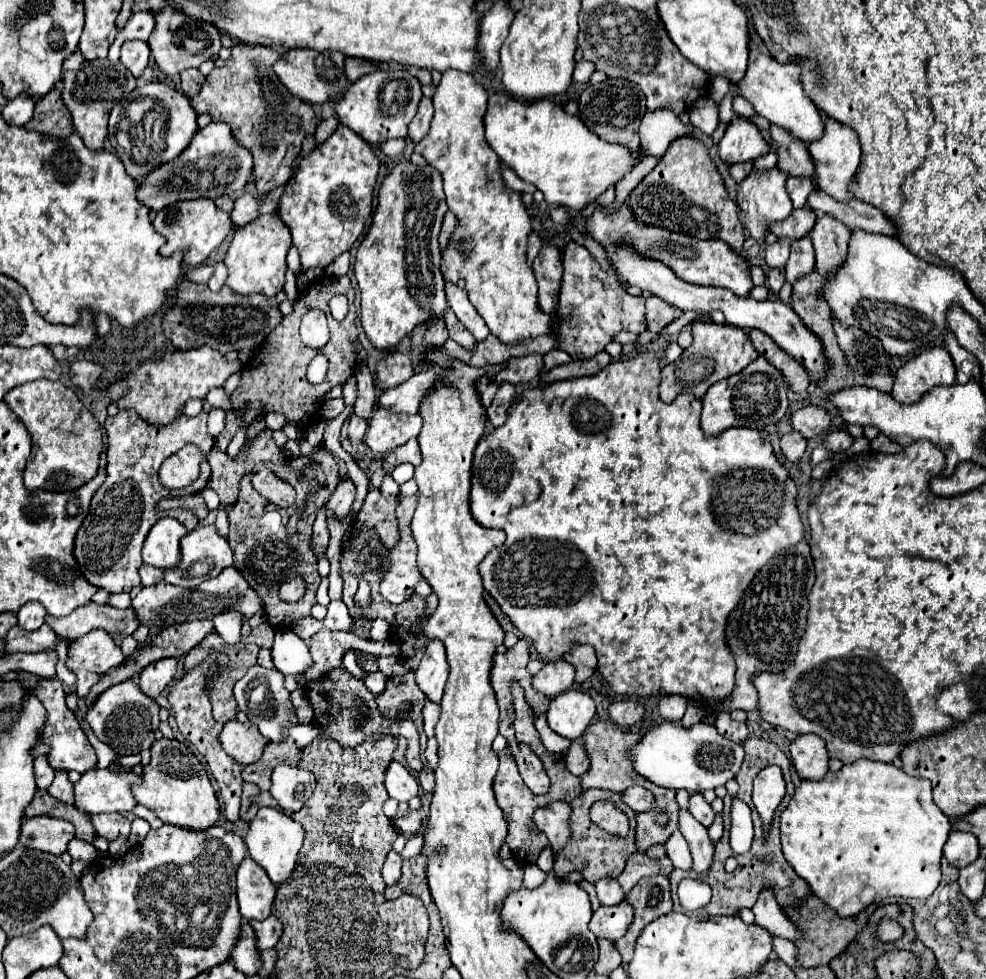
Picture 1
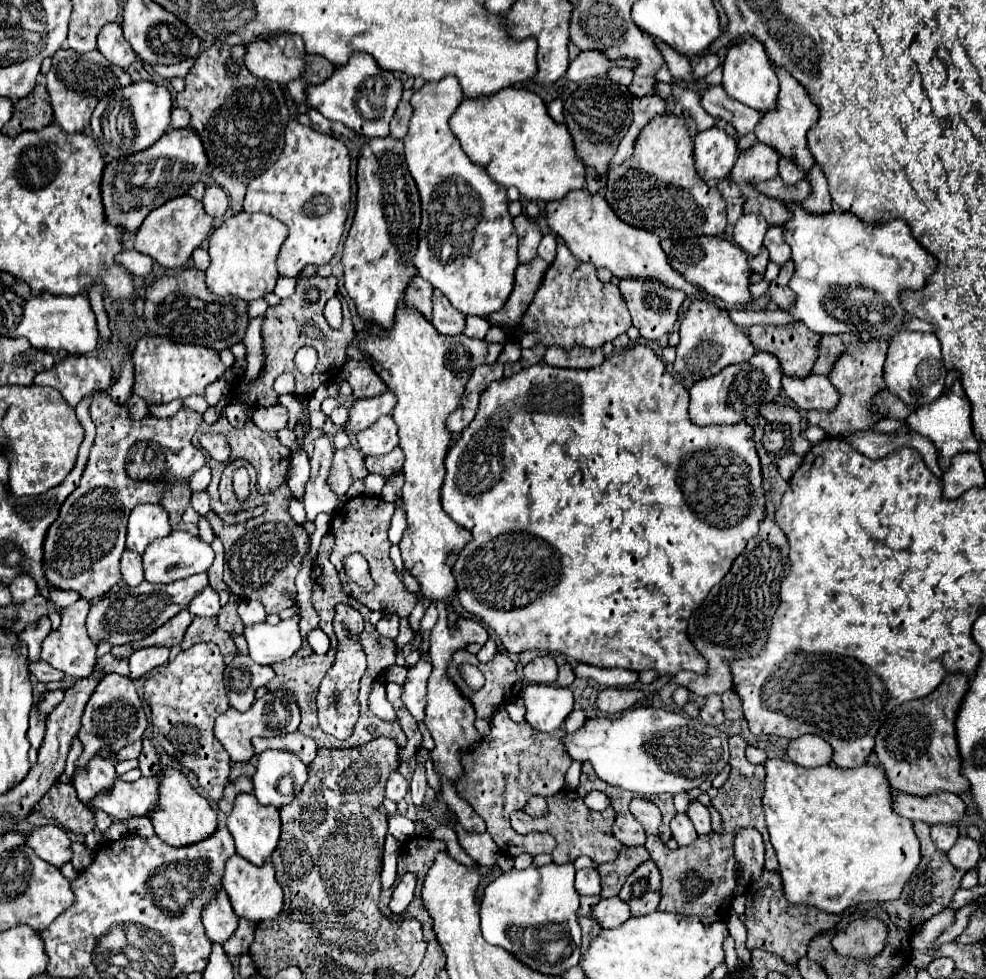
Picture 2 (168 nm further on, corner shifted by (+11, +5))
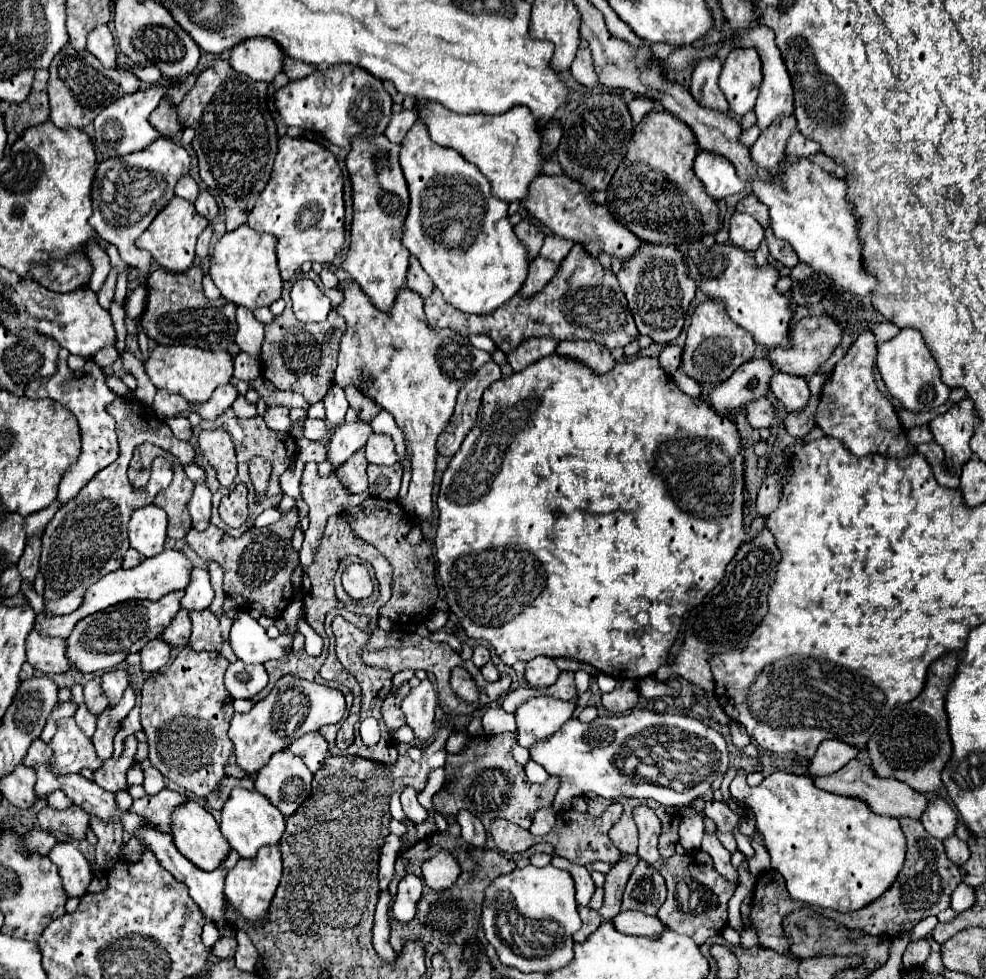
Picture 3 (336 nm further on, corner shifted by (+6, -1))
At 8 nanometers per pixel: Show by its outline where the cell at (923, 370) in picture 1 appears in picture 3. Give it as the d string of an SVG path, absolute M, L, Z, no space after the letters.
M901 328L895 338L883 342L877 348L877 366L883 376L883 382L893 398L897 398L903 408L913 412L925 412L947 402L951 388L941 382L941 370L927 348L923 334L913 328Z

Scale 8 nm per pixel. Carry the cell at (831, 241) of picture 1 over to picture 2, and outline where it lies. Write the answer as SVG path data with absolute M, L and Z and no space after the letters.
M818 164L810 170L808 180L812 184L812 196L808 196L800 206L806 212L812 212L812 214L828 214L828 212L832 212L832 199L828 184L826 184L824 172L822 172L822 168Z

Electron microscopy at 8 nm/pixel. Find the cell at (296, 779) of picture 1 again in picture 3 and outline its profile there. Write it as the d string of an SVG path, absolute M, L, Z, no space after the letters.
M281 750L257 772L255 788L267 796L283 816L291 816L311 794L311 780L313 774L303 760L289 750Z

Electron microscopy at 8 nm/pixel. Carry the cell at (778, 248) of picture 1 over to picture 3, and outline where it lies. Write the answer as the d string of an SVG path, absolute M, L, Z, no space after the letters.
M733 214L729 220L729 238L731 242L745 250L745 252L755 252L759 242L763 240L763 228L755 222L753 216L749 214Z

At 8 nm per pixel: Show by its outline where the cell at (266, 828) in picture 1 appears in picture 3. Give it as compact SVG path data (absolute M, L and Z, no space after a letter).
M237 786L233 794L229 794L229 800L221 808L221 822L219 822L221 834L227 838L233 850L241 858L255 858L257 850L265 844L277 844L285 832L285 816L273 808L273 804L259 794L257 790L243 790Z

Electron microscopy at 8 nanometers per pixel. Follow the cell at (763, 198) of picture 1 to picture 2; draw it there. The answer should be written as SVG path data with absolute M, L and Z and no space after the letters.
M754 144L750 150L740 152L730 180L742 184L754 184L754 180L772 180L778 176L778 152L768 144Z

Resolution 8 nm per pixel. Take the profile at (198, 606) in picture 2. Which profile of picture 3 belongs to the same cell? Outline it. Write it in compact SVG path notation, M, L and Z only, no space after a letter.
M193 568L193 578L189 580L189 586L183 590L181 606L187 610L205 610L211 606L213 600L213 588L209 582L209 572L203 568Z

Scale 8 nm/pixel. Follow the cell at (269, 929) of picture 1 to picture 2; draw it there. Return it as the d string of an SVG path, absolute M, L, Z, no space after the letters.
M240 920L238 930L232 934L232 940L228 940L224 944L224 952L228 956L240 956L240 954L248 954L248 948L254 940L254 932L256 932L256 924L252 924L250 920Z

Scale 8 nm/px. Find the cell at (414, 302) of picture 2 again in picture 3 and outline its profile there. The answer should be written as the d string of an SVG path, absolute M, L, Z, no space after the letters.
M409 258L409 270L407 270L407 280L405 280L405 286L419 292L423 298L427 298L431 292L433 292L433 282L431 278L423 272L421 264L417 262L417 258Z

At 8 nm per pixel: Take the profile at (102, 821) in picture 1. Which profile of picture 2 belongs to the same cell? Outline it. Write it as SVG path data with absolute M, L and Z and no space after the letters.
M58 780L38 802L38 810L56 822L60 822L66 830L74 834L88 834L96 828L94 812L80 804L76 790L70 782Z

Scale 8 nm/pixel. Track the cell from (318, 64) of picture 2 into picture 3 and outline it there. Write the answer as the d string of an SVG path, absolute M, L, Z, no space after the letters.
M285 58L285 66L283 66L283 74L287 74L289 80L299 80L299 78L305 78L309 74L313 74L315 68L301 62L301 60L291 60L291 58Z

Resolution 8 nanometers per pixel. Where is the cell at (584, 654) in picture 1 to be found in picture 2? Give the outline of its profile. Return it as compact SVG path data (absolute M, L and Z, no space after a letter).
M554 654L554 658L556 658L556 662L558 662L558 668L560 668L560 672L558 672L558 684L560 686L570 686L572 682L574 682L574 668L572 668L572 664L568 662L568 658L564 656L564 654Z

